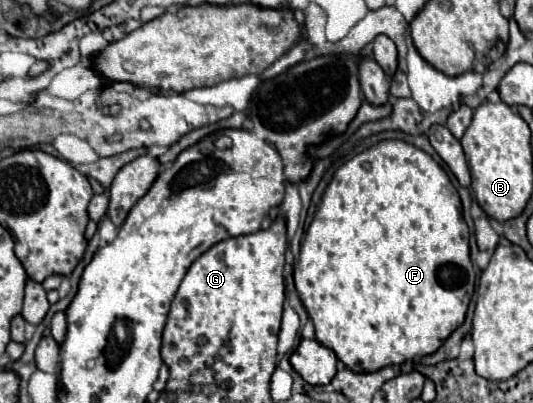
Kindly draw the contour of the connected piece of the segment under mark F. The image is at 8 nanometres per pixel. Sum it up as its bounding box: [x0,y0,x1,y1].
[295,139,475,373]

